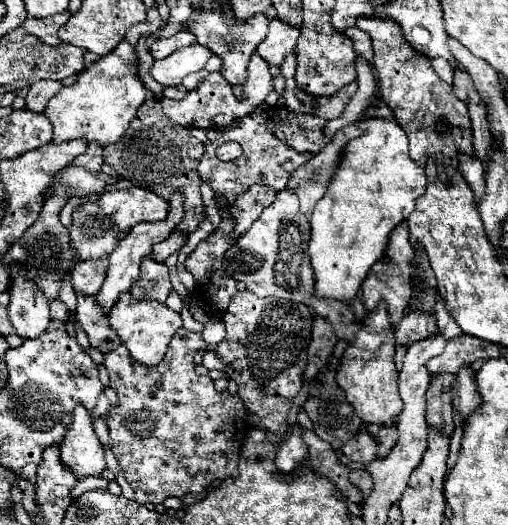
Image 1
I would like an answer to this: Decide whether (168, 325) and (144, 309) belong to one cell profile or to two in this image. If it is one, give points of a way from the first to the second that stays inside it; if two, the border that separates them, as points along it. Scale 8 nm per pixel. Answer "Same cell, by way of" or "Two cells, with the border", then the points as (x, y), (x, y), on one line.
Same cell, by way of (163, 326)

